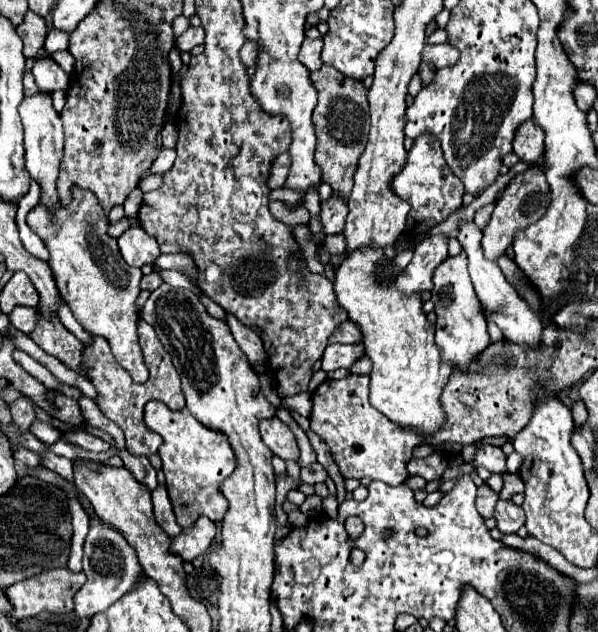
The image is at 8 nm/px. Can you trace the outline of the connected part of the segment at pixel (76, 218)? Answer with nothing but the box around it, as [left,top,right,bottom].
[27,189,149,383]

